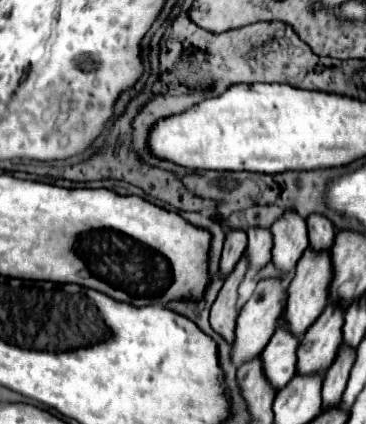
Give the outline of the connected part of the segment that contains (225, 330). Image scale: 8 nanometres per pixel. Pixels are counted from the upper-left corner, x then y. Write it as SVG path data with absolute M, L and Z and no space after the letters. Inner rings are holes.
M247 255L241 257L241 261L235 265L233 273L225 279L213 307L211 307L211 327L223 337L227 339L227 343L233 345L235 341L235 323L237 323L237 315L239 315L239 309L237 309L237 299L239 299L239 293L237 293L237 287L241 285L245 273L247 273Z

